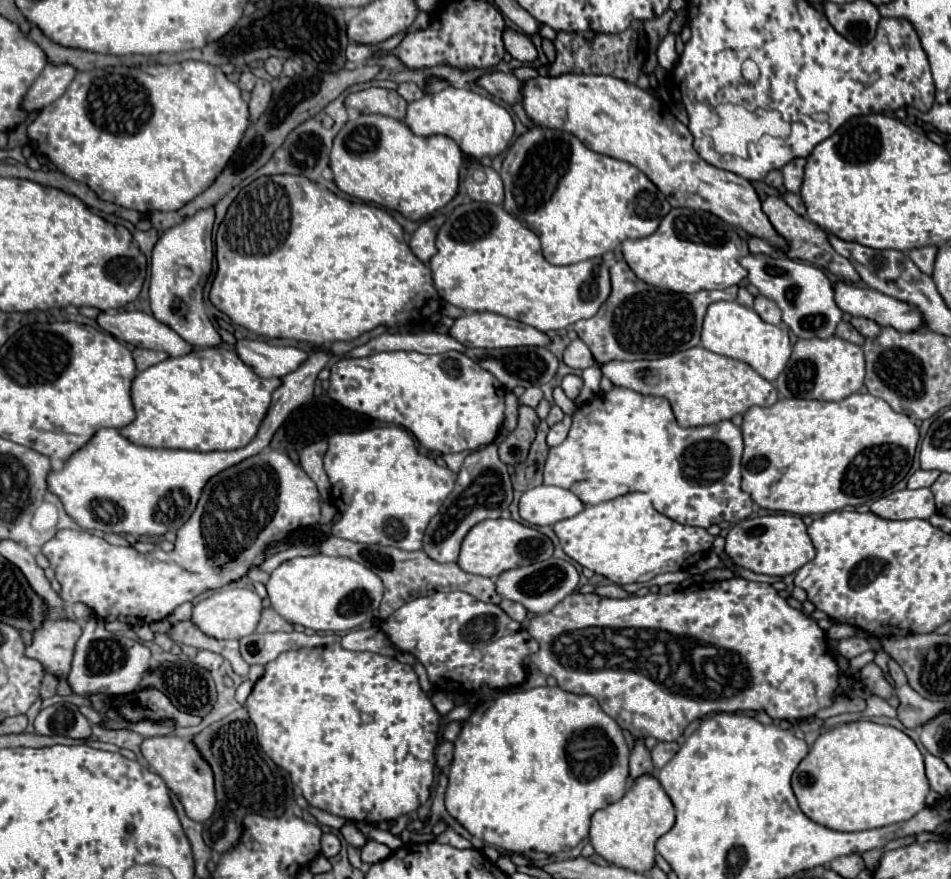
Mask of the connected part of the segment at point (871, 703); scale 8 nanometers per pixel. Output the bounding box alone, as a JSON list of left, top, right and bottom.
[863,696,897,718]

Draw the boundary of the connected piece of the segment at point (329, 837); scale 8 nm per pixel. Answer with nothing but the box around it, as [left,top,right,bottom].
[320,833,340,859]

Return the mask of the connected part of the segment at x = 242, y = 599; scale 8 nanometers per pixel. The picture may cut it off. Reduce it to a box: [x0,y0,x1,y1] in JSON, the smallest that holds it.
[192,587,262,639]

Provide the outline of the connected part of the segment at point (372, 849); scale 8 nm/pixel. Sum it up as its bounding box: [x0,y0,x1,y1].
[362,839,392,863]

